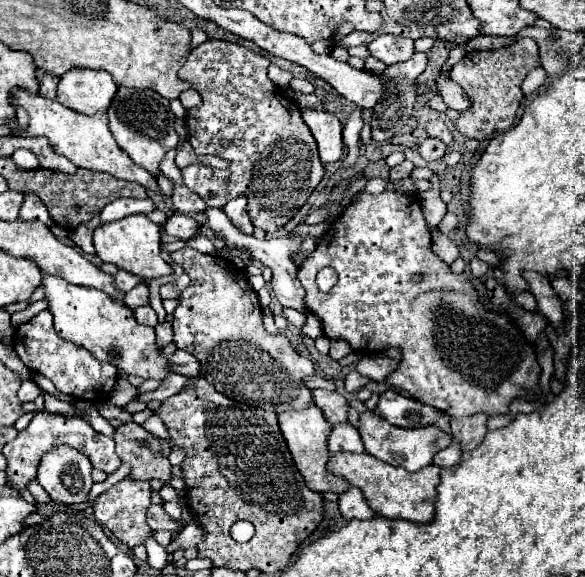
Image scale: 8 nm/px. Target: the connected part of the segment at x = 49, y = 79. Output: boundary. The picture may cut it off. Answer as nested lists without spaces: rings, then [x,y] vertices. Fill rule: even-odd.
[[[48,73],[42,75],[42,79],[39,80],[39,94],[46,98],[54,99],[56,97],[58,78],[54,76],[48,76]]]

